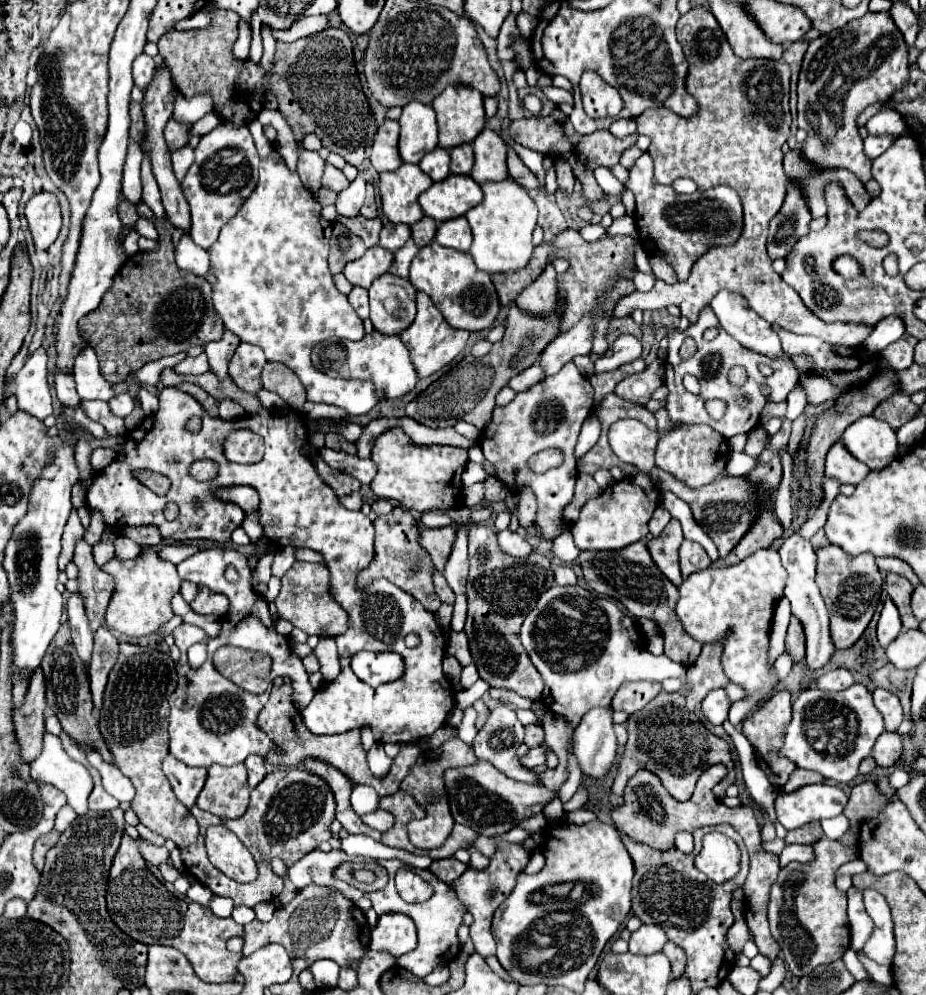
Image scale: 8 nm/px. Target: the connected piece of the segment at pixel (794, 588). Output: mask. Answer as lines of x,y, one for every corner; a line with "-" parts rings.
786,536
782,540
780,548
778,548
778,554
782,558
782,566
788,572
783,596
790,600
792,614
796,614
802,620
804,632
806,632
806,662
808,662
810,672
804,676
804,680
802,680
804,686
802,688
808,688
808,684
814,682
812,670
822,668
830,660
830,656
834,652
834,646
832,646
832,640
830,640
830,630
828,630
828,610
826,610
824,600
822,600
822,596
818,592
818,586
814,582
816,552
814,552
814,548
812,548
812,544
808,540
802,540
800,536

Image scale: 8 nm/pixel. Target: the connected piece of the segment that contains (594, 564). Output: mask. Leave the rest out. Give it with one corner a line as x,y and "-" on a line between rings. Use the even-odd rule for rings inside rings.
636,542
622,550
610,550
610,552
580,552
578,560
590,590
598,592
600,596
608,596
622,602
626,610
636,618
654,620
664,632
664,654
670,660
680,662
684,666
694,664
702,646
694,638
690,638
690,634
682,630
682,624
678,622
678,616
674,614
674,606
678,602
678,586
674,586
658,570
644,542

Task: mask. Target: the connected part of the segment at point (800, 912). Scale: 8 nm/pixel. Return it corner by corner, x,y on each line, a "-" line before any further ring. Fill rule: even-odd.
822,838
814,844
816,860
808,864
790,862
770,892
768,920
776,942
782,946
782,956
792,976
806,976
820,964
830,964
842,958
850,948
850,928
846,916
846,894
834,886
836,870
858,856
856,848
844,846
830,838

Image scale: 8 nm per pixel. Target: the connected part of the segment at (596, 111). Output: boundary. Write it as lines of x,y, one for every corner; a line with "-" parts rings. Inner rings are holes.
594,72
582,74
580,92
582,92
584,112
592,119
615,117
622,110
622,98
618,90
614,90

